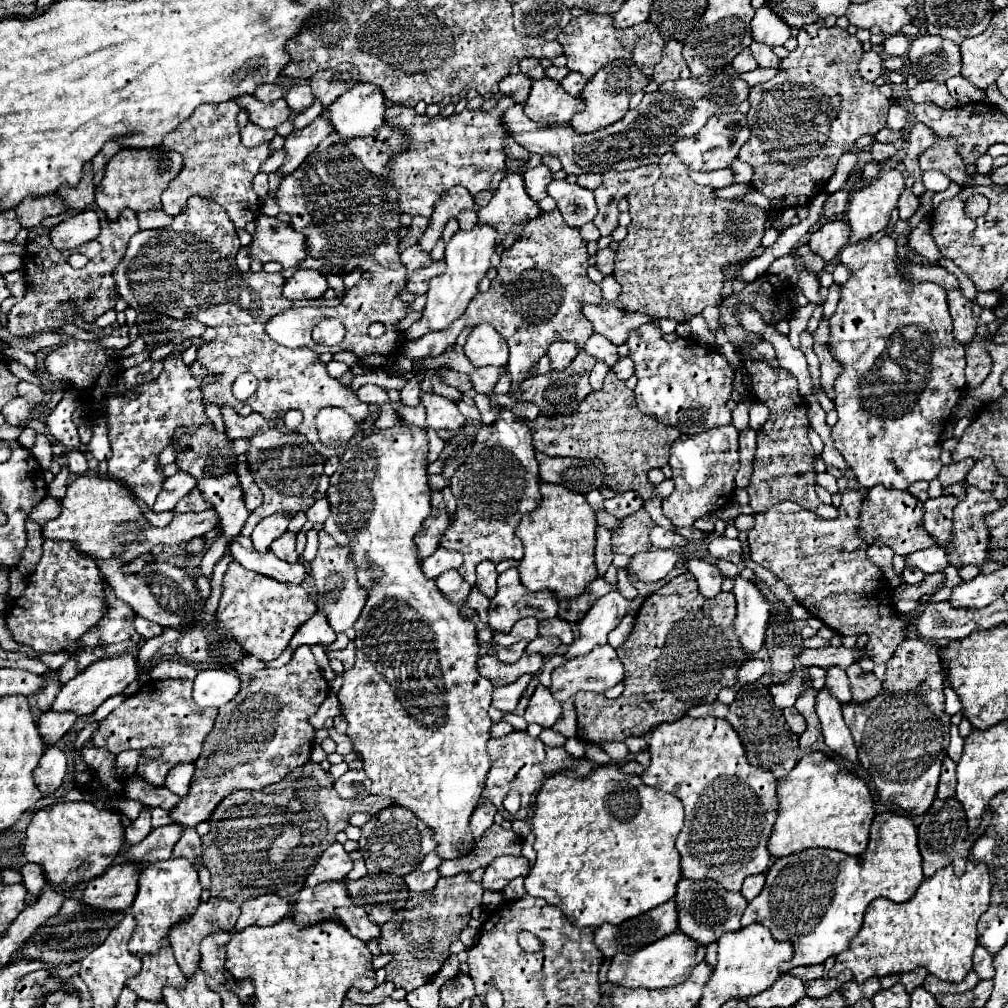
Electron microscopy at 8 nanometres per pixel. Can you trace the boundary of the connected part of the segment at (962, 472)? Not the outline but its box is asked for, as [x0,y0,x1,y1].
[939,458,975,488]

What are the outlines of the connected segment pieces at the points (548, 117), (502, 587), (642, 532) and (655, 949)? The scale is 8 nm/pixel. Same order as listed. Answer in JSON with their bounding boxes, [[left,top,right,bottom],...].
[[525,78,585,124],[489,568,559,632],[611,508,655,556],[609,932,705,988]]

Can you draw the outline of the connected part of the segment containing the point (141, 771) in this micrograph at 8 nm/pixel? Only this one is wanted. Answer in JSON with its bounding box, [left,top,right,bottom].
[91,680,217,786]

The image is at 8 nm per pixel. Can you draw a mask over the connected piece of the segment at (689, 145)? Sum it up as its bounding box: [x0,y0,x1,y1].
[673,112,749,172]

